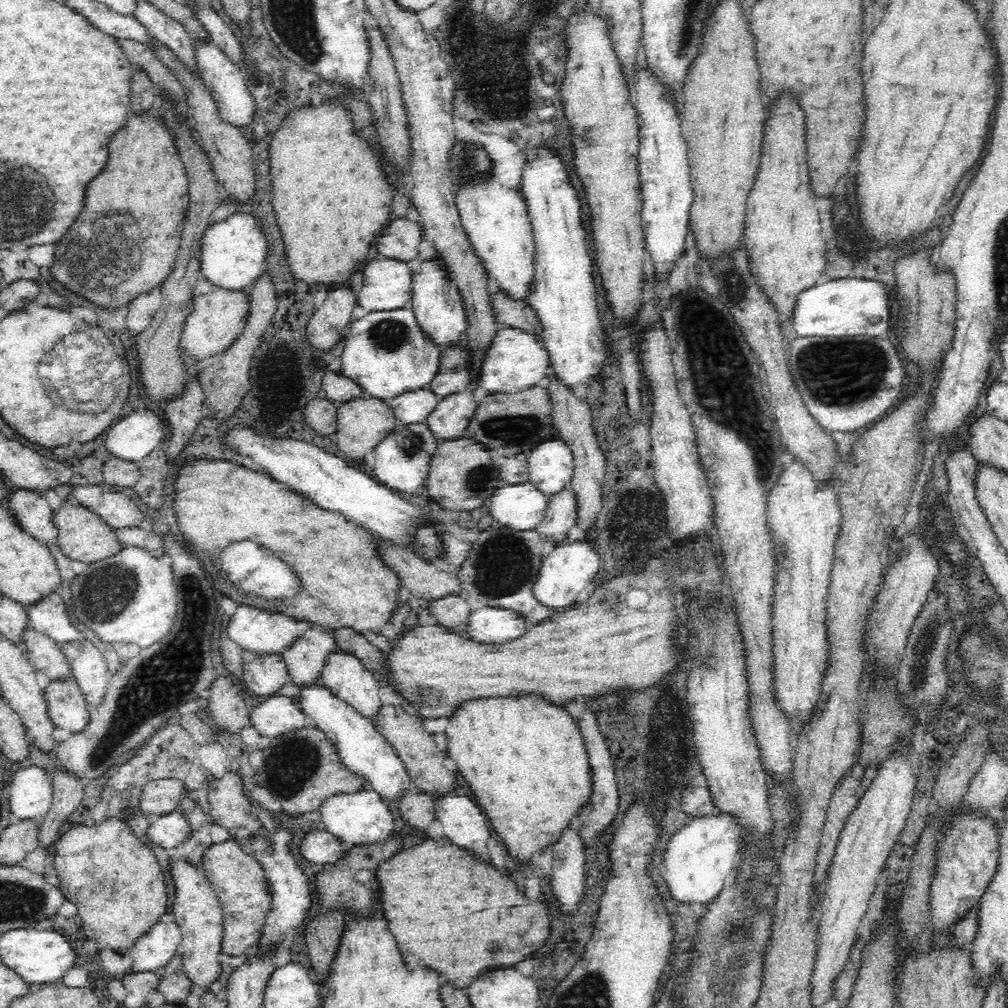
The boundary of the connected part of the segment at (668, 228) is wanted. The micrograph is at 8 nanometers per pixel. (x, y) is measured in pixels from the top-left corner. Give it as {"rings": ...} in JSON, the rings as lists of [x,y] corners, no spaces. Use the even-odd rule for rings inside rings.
{"rings":[[[640,62],[640,70],[635,74],[635,84],[631,86],[631,104],[637,112],[639,126],[638,173],[643,198],[641,225],[646,236],[646,248],[652,258],[652,266],[658,280],[666,280],[679,264],[683,256],[684,240],[690,222],[690,209],[694,191],[690,182],[688,147],[681,133],[681,119],[678,118],[678,106],[664,96],[664,91],[653,80],[652,73],[645,70]]]}

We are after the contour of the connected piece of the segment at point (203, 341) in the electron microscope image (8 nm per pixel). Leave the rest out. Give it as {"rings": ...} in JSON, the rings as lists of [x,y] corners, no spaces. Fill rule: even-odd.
{"rings":[[[212,285],[210,290],[195,295],[192,312],[185,318],[183,325],[179,341],[180,351],[200,361],[222,355],[239,338],[248,324],[247,318],[251,309],[250,290],[251,285],[242,290],[228,290],[227,287]]]}

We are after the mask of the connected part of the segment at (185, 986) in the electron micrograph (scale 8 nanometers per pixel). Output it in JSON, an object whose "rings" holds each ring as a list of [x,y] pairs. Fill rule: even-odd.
{"rings":[[[180,951],[162,968],[158,969],[160,976],[158,992],[161,992],[168,1004],[186,1005],[186,996],[190,994],[191,982],[183,971],[183,959]]]}

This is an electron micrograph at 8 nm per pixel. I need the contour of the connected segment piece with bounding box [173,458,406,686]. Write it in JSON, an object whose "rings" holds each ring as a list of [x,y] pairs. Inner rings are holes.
{"rings":[[[194,458],[190,464],[181,470],[179,477],[178,472],[176,472],[176,477],[175,487],[178,492],[176,493],[173,505],[176,518],[178,518],[179,529],[182,531],[183,537],[188,540],[188,546],[192,546],[192,550],[195,550],[195,554],[204,554],[204,562],[208,562],[208,566],[212,566],[212,570],[218,570],[218,572],[220,572],[220,576],[212,576],[212,578],[214,578],[214,586],[216,586],[220,592],[224,592],[226,596],[230,596],[230,598],[228,598],[230,606],[232,606],[234,602],[236,602],[236,604],[252,602],[252,606],[266,607],[270,611],[290,615],[296,620],[303,618],[314,625],[329,627],[332,629],[335,641],[337,642],[337,648],[356,655],[356,658],[359,658],[364,663],[364,666],[371,667],[386,684],[391,686],[388,676],[385,676],[384,654],[364,638],[364,633],[368,631],[380,633],[386,623],[390,620],[397,619],[398,616],[403,614],[406,610],[406,599],[405,595],[399,590],[400,581],[398,577],[396,577],[396,573],[384,564],[384,561],[382,561],[380,555],[378,555],[378,551],[376,551],[378,550],[378,540],[375,539],[368,530],[358,526],[354,522],[350,522],[340,513],[333,513],[332,511],[320,508],[303,494],[298,494],[288,485],[273,480],[268,474],[262,471],[252,471],[247,467],[234,465],[222,459]],[[254,542],[270,548],[280,560],[284,560],[286,564],[290,564],[292,570],[288,570],[288,568],[284,566],[284,562],[280,562],[278,558],[274,558],[274,554],[272,554],[270,550],[264,552],[264,550],[260,550],[258,544],[254,544]]]}

